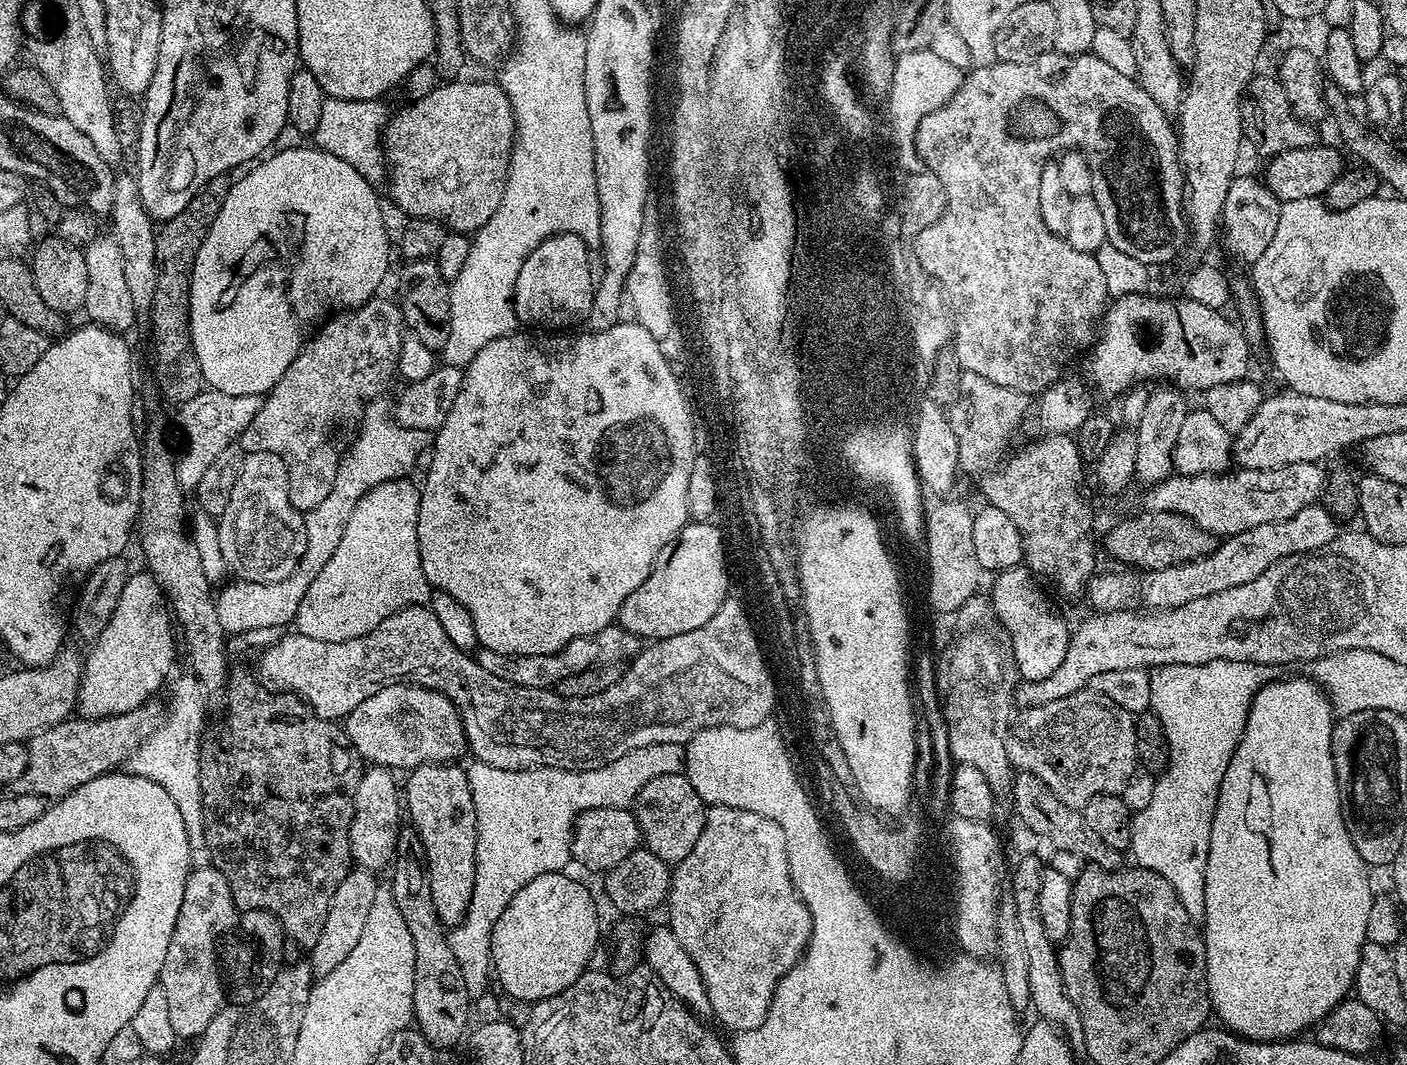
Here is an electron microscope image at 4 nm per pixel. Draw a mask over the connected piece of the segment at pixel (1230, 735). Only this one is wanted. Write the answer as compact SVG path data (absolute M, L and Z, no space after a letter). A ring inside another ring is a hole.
M1215 660L1205 664L1167 664L1165 668L1155 669L1151 673L1150 702L1164 716L1164 724L1168 724L1168 736L1172 736L1172 772L1160 780L1160 788L1155 795L1164 799L1164 812L1168 815L1168 832L1159 832L1156 828L1148 828L1148 816L1137 811L1132 817L1132 855L1139 867L1154 870L1160 874L1160 856L1168 852L1168 860L1172 864L1180 864L1180 868L1168 868L1172 876L1166 882L1174 886L1178 898L1184 896L1200 896L1196 900L1196 908L1206 910L1206 862L1210 854L1210 830L1214 822L1214 810L1218 806L1220 782L1223 776L1216 772L1226 772L1226 766L1238 746L1248 721L1248 711L1252 700L1265 684L1274 680L1273 669L1267 664L1251 664L1250 662L1234 662L1233 660ZM1184 864L1200 864L1200 868L1184 868Z

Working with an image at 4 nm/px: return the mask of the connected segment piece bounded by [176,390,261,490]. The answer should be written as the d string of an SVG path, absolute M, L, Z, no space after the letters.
M205 390L190 398L190 402L179 405L180 428L184 431L185 442L188 443L184 453L179 453L176 461L176 477L181 488L195 490L198 482L202 482L202 474L206 474L206 466L210 466L210 462L214 462L218 454L239 441L254 414L258 414L260 402L261 397L250 394L222 394Z

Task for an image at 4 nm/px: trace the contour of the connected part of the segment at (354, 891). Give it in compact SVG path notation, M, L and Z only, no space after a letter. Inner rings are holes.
M359 866L349 870L346 878L342 878L342 882L338 882L338 890L334 890L330 910L326 910L326 922L322 922L322 934L318 934L318 938L311 941L310 944L310 948L312 948L310 963L313 977L321 978L330 974L336 966L345 961L346 956L357 945L366 918L369 917L370 904L374 900L377 885L377 873Z

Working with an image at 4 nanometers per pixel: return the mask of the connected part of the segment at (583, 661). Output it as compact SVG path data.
M619 623L598 630L598 634L590 634L582 638L574 638L574 642L566 642L562 650L554 654L526 654L511 656L498 654L489 648L480 648L475 653L477 662L486 670L486 674L494 674L494 678L502 678L502 682L514 682L514 686L530 686L531 688L555 689L562 678L570 678L574 674L582 674L582 670L600 668L603 664L619 664L631 662L640 655L642 641L639 636L630 634L630 630L621 628Z

